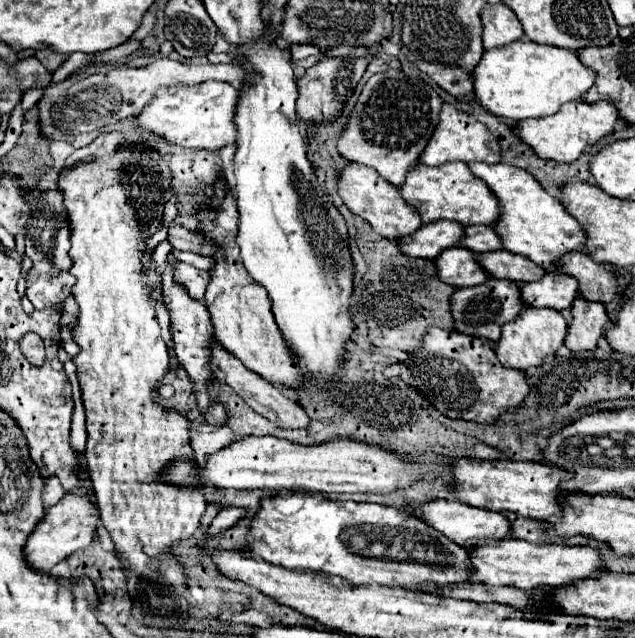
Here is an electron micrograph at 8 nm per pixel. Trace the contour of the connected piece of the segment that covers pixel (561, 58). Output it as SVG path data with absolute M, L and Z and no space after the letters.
M523 39L485 51L473 69L473 93L477 103L497 117L515 121L553 115L563 103L579 99L593 83L593 71L581 65L575 53Z

